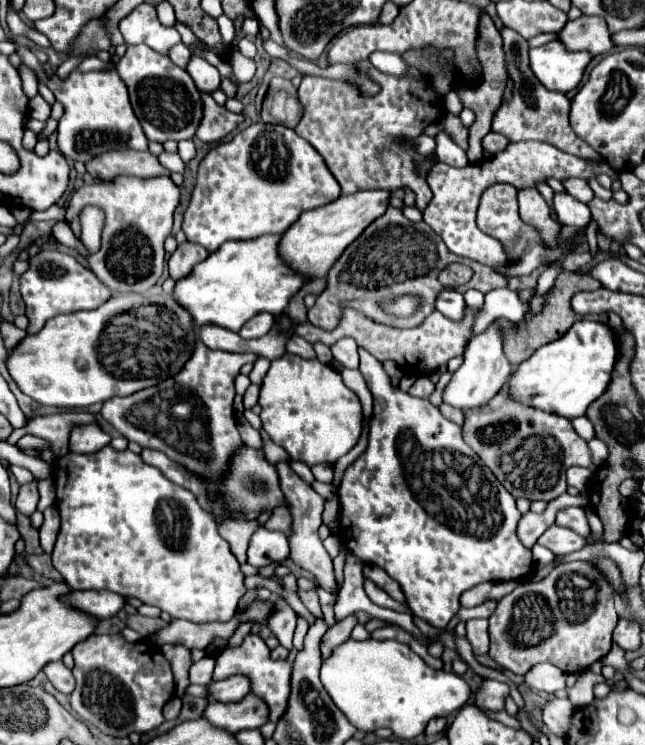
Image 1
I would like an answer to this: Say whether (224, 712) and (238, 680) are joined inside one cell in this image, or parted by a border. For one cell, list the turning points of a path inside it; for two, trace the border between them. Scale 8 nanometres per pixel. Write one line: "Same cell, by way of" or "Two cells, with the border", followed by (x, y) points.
Two cells, with the border (208, 703), (234, 703), (240, 701), (241, 699), (243, 699), (243, 697), (245, 697), (245, 695), (248, 695), (251, 692)

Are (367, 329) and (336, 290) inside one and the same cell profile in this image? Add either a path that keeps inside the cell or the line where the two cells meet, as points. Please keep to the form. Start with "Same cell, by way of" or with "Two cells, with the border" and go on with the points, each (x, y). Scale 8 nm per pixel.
Two cells, with the border (308, 321), (315, 325), (315, 327), (319, 327), (319, 329), (332, 331), (340, 323), (342, 308), (346, 306), (354, 307), (369, 317)

